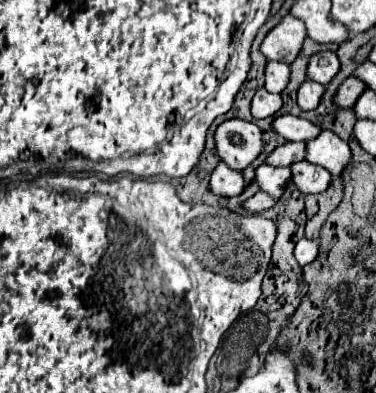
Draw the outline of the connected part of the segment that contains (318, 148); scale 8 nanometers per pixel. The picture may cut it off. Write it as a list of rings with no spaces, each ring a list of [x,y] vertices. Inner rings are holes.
[[[324,129],[316,139],[306,141],[306,157],[310,163],[328,169],[334,177],[342,177],[342,173],[352,165],[352,151],[348,143],[328,129]]]

